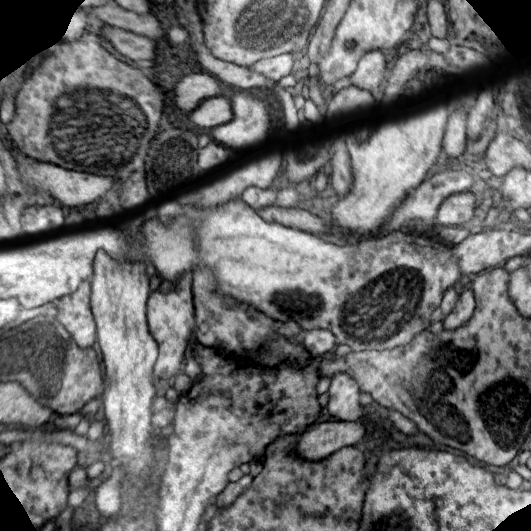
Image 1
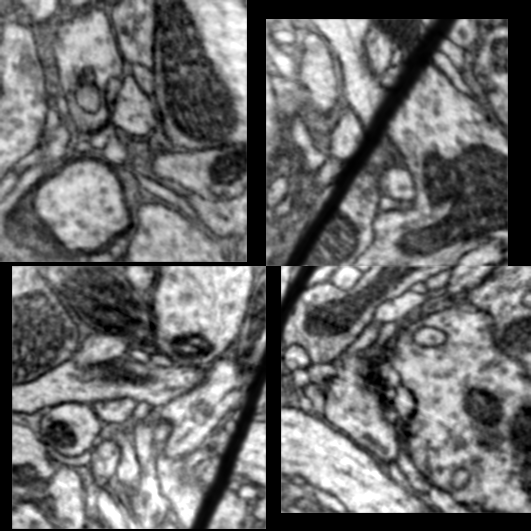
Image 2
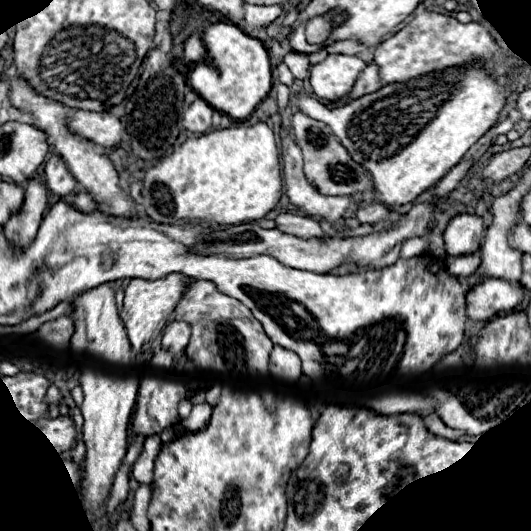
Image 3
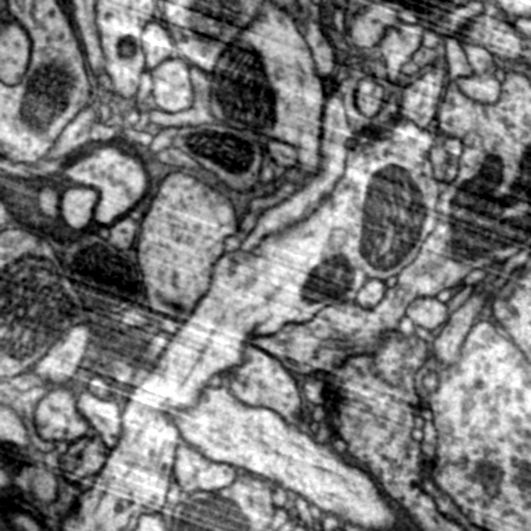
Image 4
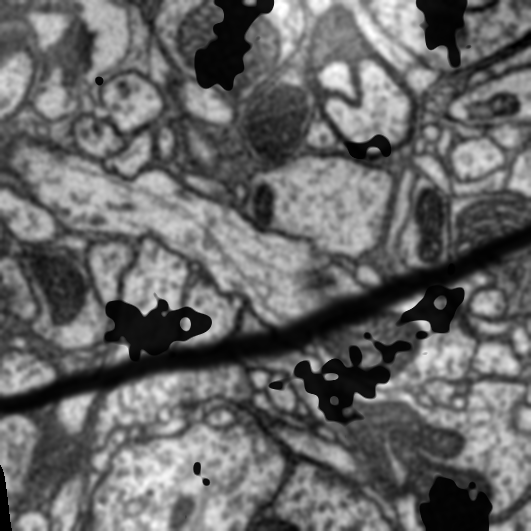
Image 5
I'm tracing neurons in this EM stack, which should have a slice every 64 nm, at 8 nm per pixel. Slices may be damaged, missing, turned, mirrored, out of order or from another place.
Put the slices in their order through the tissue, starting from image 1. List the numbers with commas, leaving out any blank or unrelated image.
1, 4, 5, 3, 2

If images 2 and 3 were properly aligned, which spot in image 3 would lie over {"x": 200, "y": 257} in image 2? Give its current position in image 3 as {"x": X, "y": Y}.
{"x": 255, "y": 190}

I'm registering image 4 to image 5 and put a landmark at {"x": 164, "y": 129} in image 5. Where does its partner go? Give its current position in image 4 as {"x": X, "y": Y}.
{"x": 90, "y": 387}

